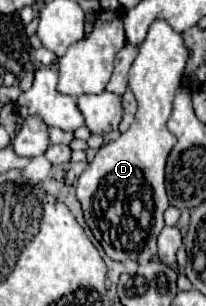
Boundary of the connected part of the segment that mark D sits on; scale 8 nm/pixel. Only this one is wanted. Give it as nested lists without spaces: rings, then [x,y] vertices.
[[[157,18],[149,26],[145,40],[139,44],[139,54],[129,70],[129,88],[139,104],[135,120],[115,142],[99,148],[93,162],[79,178],[77,198],[87,226],[113,260],[143,262],[157,254],[157,236],[165,226],[163,212],[169,208],[165,192],[165,162],[177,142],[167,128],[167,120],[187,60],[189,48],[185,46],[183,34]]]

